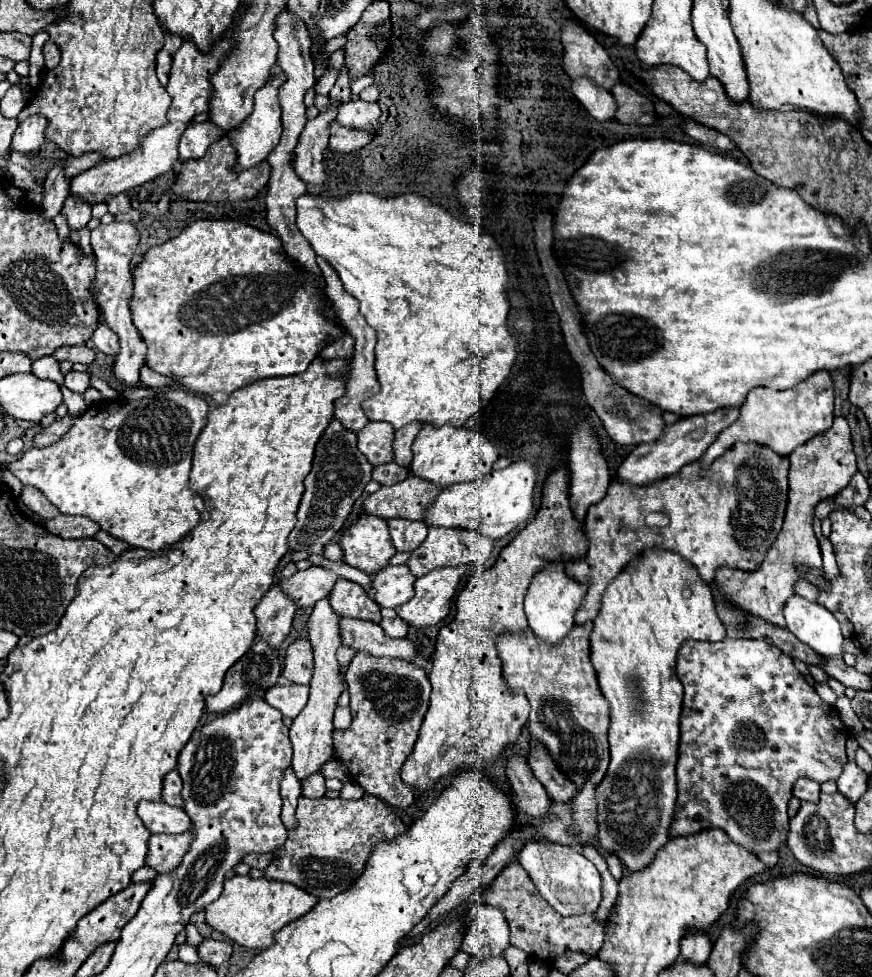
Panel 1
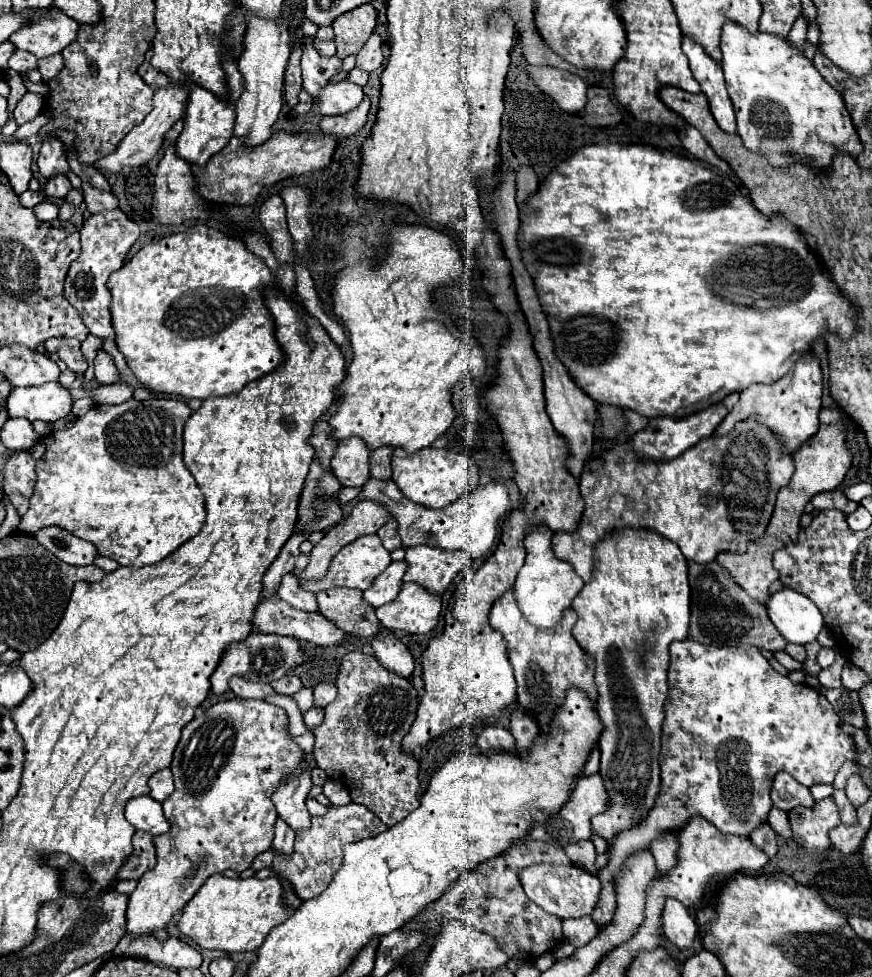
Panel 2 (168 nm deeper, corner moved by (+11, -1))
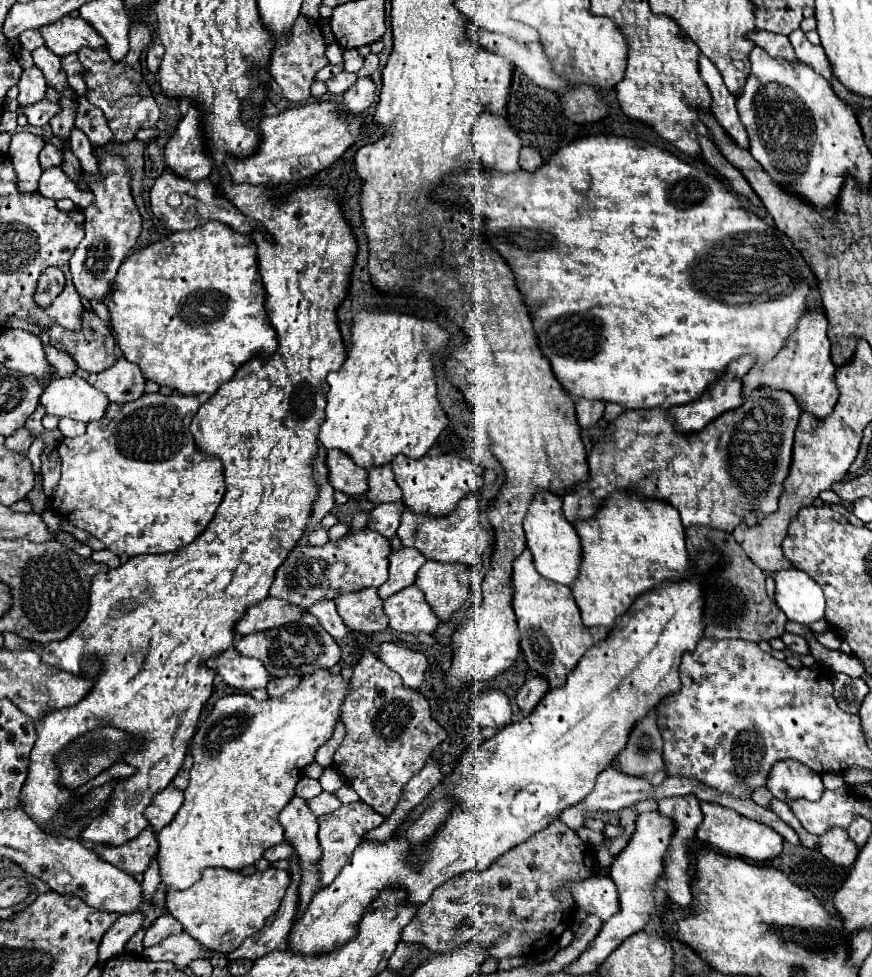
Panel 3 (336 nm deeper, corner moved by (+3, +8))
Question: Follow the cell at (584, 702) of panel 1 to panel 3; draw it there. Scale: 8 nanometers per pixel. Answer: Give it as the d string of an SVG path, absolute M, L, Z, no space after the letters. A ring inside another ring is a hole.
M525 550L513 564L513 610L521 632L521 648L529 668L551 686L563 686L567 674L577 666L587 648L607 638L607 628L585 628L571 590L545 580L533 566L533 556Z

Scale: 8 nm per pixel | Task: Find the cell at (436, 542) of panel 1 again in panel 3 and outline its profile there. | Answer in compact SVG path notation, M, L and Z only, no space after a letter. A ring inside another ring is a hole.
M427 560L417 572L415 584L425 594L439 622L451 620L467 604L471 594L469 574L471 568L463 568L463 564L439 564L433 560Z

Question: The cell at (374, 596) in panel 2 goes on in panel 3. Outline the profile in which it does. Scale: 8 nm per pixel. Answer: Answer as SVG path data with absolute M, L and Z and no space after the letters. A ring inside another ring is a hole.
M401 548L389 554L389 580L379 588L379 596L387 600L395 592L415 584L417 570L425 564L425 556L413 548Z

